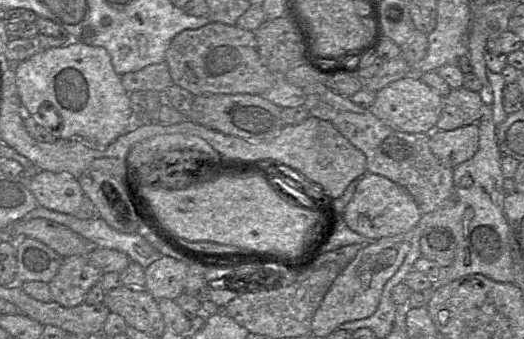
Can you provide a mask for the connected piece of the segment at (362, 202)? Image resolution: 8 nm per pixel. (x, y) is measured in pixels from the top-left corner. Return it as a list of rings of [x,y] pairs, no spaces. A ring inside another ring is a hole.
[[[368,172],[359,181],[343,214],[345,223],[352,231],[373,241],[408,232],[421,217],[415,200],[404,187],[384,176]]]

